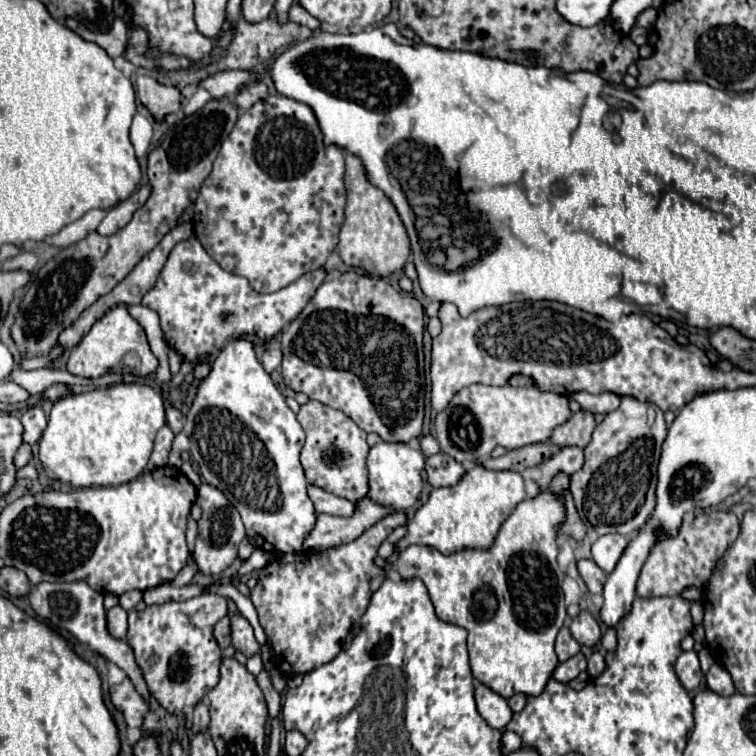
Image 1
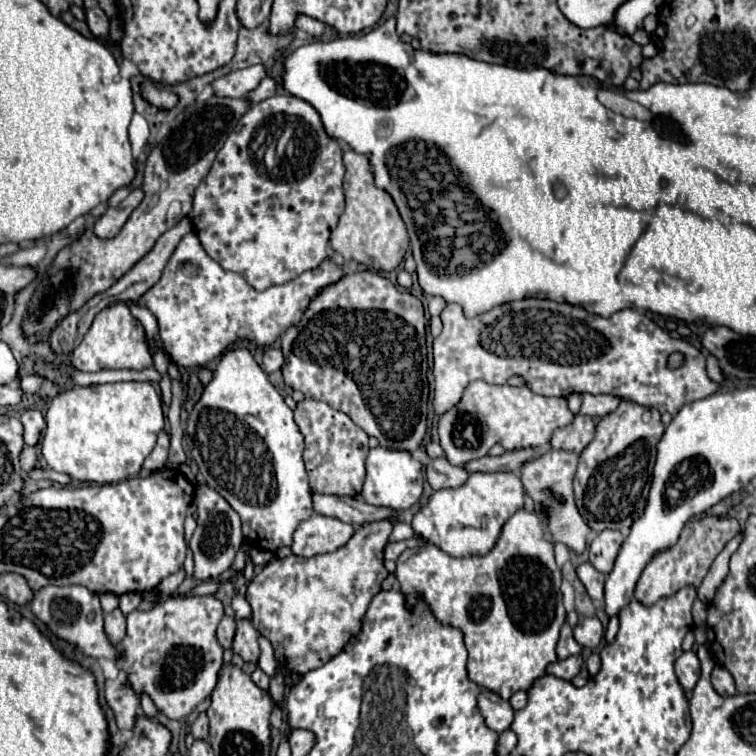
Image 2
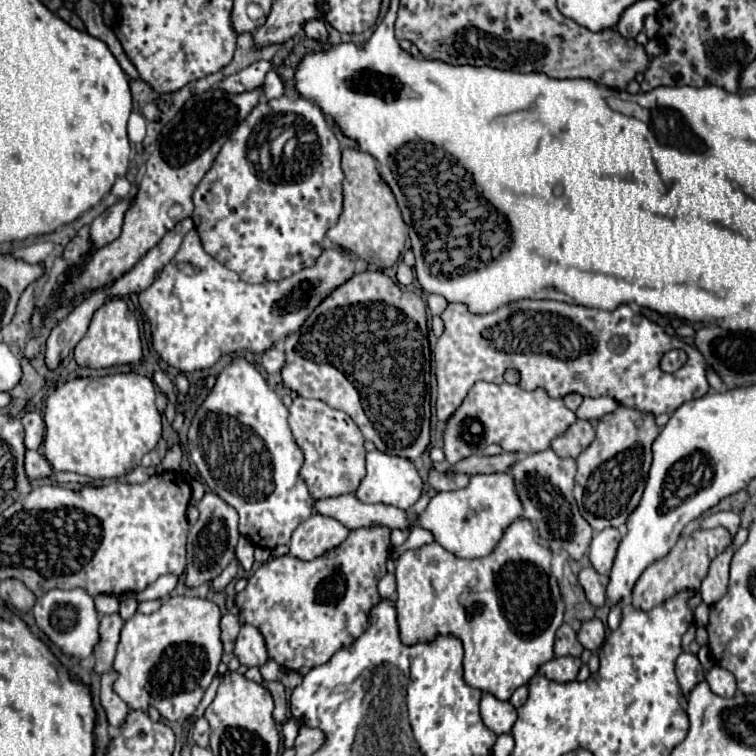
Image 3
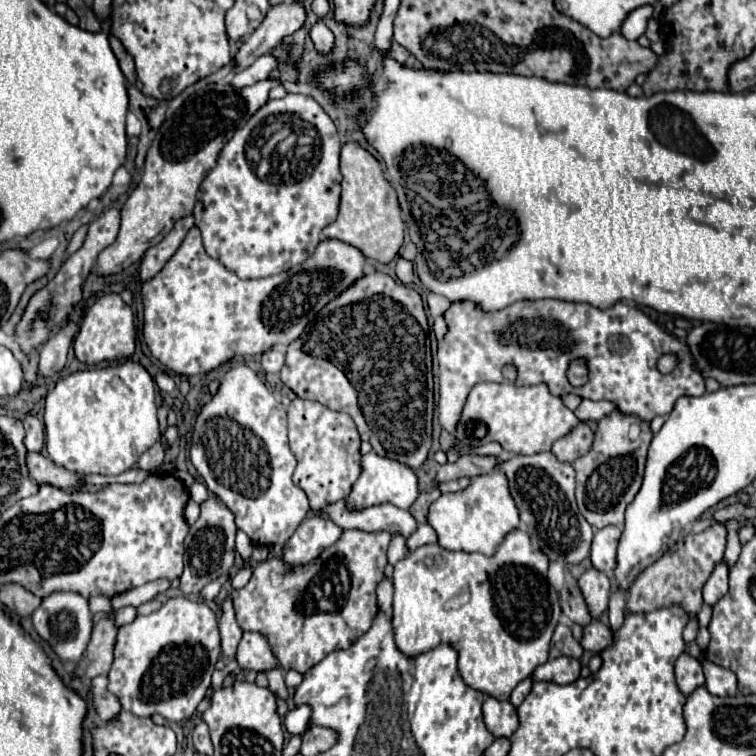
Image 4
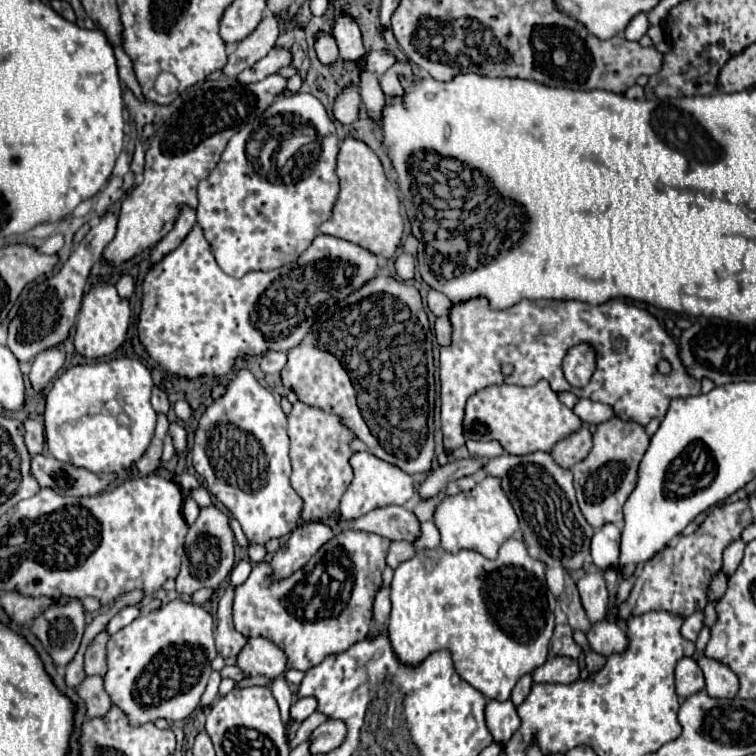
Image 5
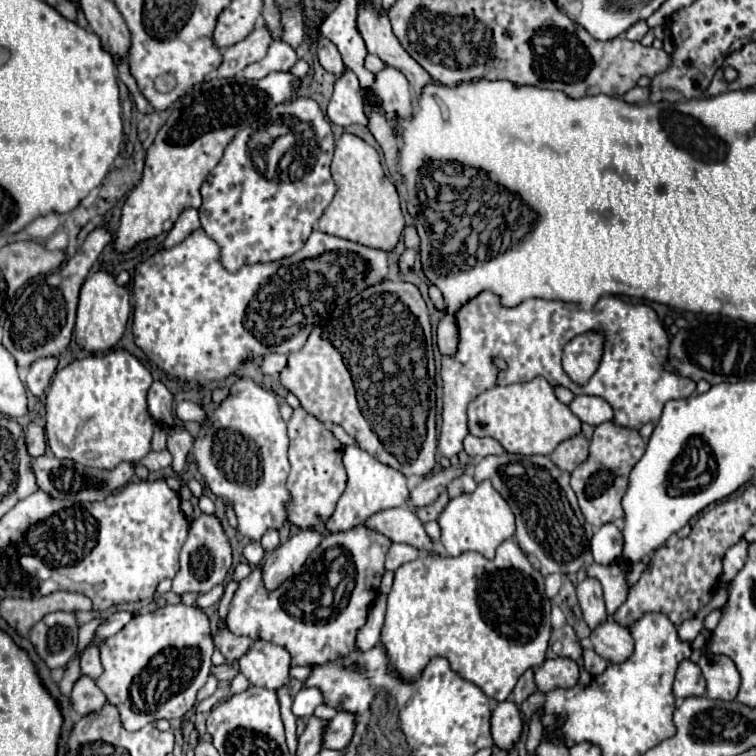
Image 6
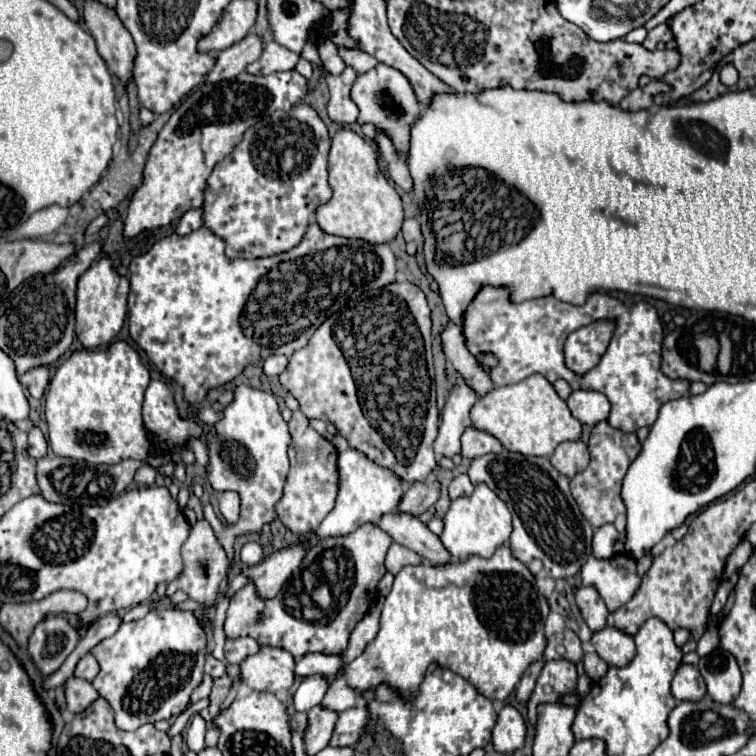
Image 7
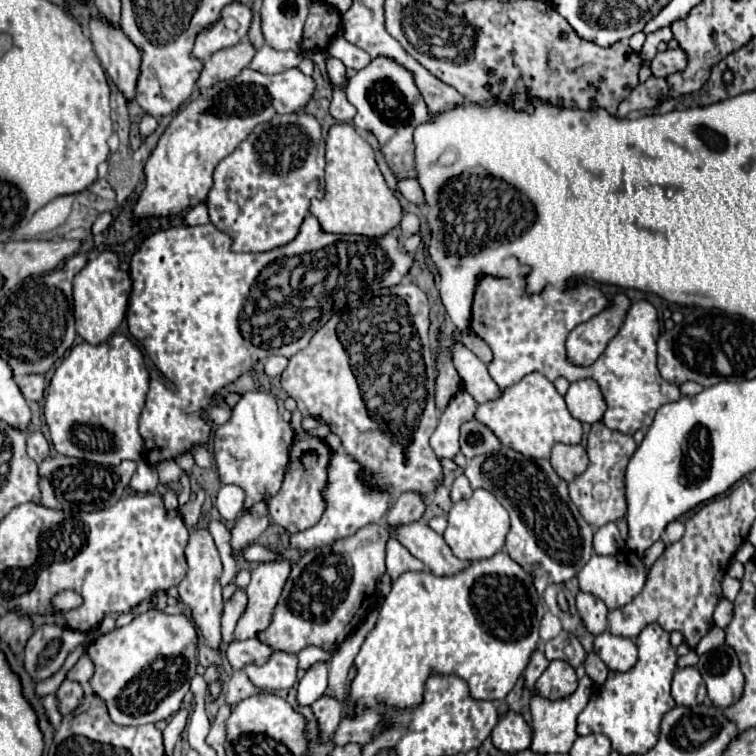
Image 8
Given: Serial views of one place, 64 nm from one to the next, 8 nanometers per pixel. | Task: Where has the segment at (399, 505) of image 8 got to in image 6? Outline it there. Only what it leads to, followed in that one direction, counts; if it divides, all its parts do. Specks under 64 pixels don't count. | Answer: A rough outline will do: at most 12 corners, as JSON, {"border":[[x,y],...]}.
{"border":[[466,466],[446,468],[410,492],[408,506],[432,504]]}

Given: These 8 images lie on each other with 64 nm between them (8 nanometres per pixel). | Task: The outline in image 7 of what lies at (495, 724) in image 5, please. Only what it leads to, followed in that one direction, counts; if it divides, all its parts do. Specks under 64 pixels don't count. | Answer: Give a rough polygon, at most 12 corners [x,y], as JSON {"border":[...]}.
{"border":[[506,704],[492,730],[496,752],[512,754],[526,742],[526,722]]}

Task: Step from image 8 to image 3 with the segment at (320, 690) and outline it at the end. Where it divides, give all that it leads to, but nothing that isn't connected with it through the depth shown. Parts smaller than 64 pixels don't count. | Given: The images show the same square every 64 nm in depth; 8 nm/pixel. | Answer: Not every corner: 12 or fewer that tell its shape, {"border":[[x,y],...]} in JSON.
{"border":[[290,716],[282,724],[284,744],[290,748],[304,726],[304,718]]}

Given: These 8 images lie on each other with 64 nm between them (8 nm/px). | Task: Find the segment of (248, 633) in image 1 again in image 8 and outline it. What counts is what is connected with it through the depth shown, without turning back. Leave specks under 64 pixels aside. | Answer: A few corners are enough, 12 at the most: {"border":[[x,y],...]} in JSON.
{"border":[[274,652],[264,666],[244,672],[260,688],[296,684],[298,658]]}

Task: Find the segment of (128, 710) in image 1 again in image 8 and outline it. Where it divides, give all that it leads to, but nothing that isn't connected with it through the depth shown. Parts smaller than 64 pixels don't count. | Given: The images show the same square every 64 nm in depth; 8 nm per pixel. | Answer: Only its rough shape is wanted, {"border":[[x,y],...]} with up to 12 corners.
{"border":[[64,680],[56,690],[62,716],[76,710],[84,690],[78,682]]}

